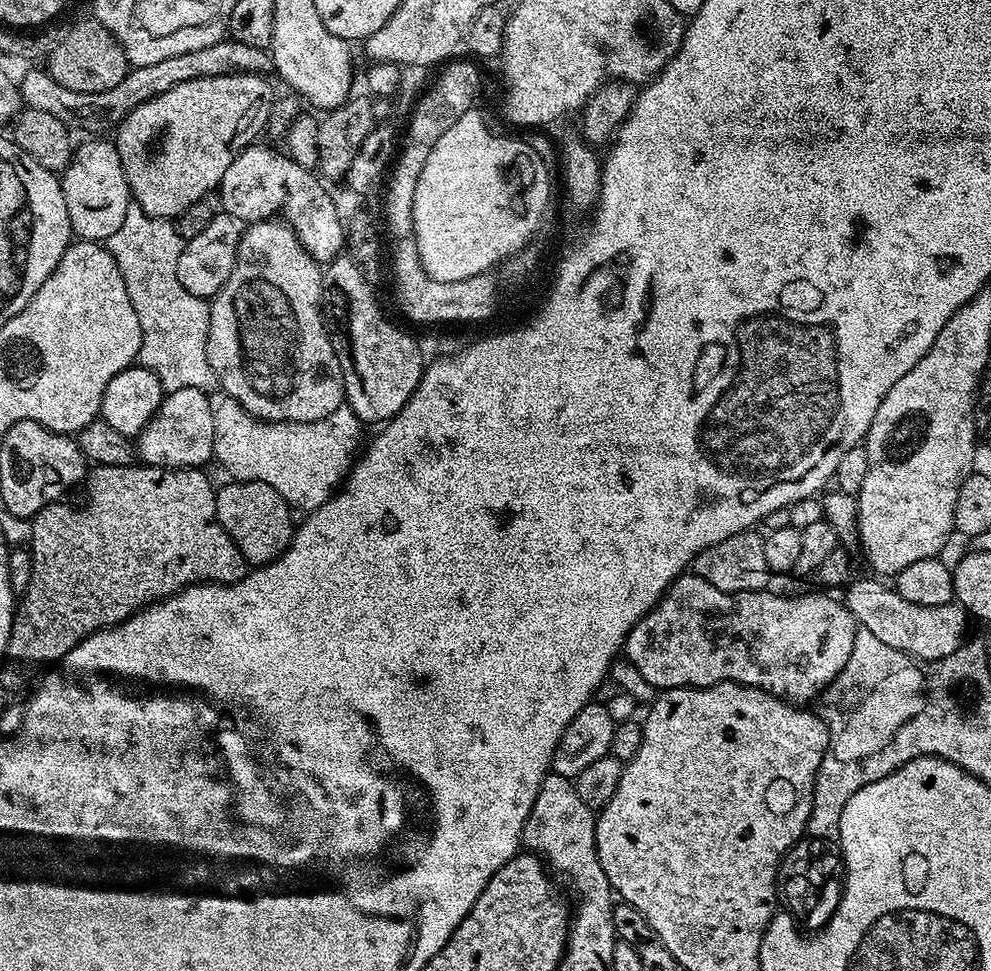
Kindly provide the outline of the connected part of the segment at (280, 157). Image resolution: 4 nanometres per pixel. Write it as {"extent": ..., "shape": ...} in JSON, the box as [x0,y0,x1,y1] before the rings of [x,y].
{"extent":[218,142,346,262],"shape":[[[260,142],[243,148],[234,162],[230,162],[226,174],[222,174],[218,189],[221,209],[241,222],[263,222],[281,216],[298,242],[317,262],[335,260],[346,248],[345,221],[342,218],[340,221],[340,212],[331,194],[323,188],[321,177],[280,152],[263,148]]]}

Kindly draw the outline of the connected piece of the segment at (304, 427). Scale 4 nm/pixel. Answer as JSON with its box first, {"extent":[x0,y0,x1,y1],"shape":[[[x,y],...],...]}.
{"extent":[212,398,362,514],"shape":[[[224,398],[221,399],[221,401],[221,404],[217,403],[214,408],[214,450],[212,454],[215,463],[220,463],[221,466],[229,472],[227,475],[231,477],[231,479],[249,480],[250,482],[266,482],[266,486],[274,486],[274,490],[278,490],[278,494],[282,494],[284,501],[293,509],[299,510],[299,508],[301,508],[301,513],[304,514],[316,511],[318,506],[322,506],[326,503],[337,489],[341,487],[342,481],[345,479],[346,473],[349,471],[358,449],[361,447],[360,428],[362,429],[362,422],[358,418],[358,414],[354,414],[347,406],[342,406],[338,410],[334,410],[334,414],[326,414],[326,418],[318,418],[314,422],[290,422],[289,420],[259,420],[258,417],[251,416],[237,400]]]}

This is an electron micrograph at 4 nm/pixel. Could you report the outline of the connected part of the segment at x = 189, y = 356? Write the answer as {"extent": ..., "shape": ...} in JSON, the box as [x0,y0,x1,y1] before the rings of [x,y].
{"extent":[106,206,217,393],"shape":[[[135,206],[129,207],[121,228],[106,241],[109,254],[118,262],[122,282],[126,282],[126,294],[130,294],[134,314],[138,314],[144,331],[139,363],[158,374],[165,393],[183,388],[212,390],[217,387],[214,370],[210,370],[210,358],[206,358],[209,301],[190,294],[190,290],[178,282],[176,267],[185,243],[171,219],[147,216]]]}

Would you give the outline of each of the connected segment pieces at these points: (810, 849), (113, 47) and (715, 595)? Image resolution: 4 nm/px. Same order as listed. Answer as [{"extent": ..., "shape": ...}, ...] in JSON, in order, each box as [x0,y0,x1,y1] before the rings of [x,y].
[{"extent":[776,838,844,930],"shape":[[[802,838],[785,854],[780,871],[776,873],[779,903],[783,907],[785,904],[787,915],[799,921],[805,929],[819,930],[836,913],[840,904],[844,873],[839,847],[832,840]]]},{"extent":[46,18,130,92],"shape":[[[95,18],[80,20],[64,37],[53,43],[51,52],[46,57],[46,71],[66,86],[66,90],[79,92],[101,92],[110,90],[110,86],[118,86],[122,78],[126,78],[130,65],[124,48],[116,38],[101,26]]]},{"extent":[622,574,858,706],"shape":[[[682,574],[678,577],[673,584],[664,591],[664,597],[662,597],[650,611],[644,615],[639,622],[630,630],[630,634],[626,638],[624,647],[622,649],[623,655],[626,657],[629,664],[634,666],[634,670],[638,670],[638,674],[642,674],[642,678],[646,682],[650,682],[650,686],[653,690],[663,690],[665,688],[709,688],[715,684],[745,684],[751,688],[760,688],[763,692],[771,692],[773,696],[779,696],[781,700],[788,701],[789,704],[795,704],[797,706],[808,706],[812,699],[819,697],[823,693],[824,689],[835,680],[836,675],[846,666],[846,662],[850,658],[850,650],[854,650],[854,638],[856,637],[856,629],[858,627],[856,620],[852,617],[852,611],[848,609],[847,604],[843,599],[834,597],[835,595],[826,594],[830,596],[819,596],[816,592],[808,592],[805,596],[779,596],[778,593],[772,592],[773,590],[745,590],[742,592],[723,592],[718,590],[718,586],[710,586],[710,582],[706,582],[706,578],[695,574]]]}]

